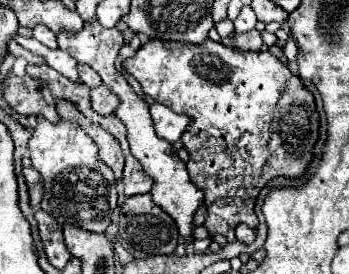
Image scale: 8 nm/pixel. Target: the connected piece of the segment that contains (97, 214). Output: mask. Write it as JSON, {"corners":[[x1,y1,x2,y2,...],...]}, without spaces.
{"corners":[[39,116,35,132,29,140,29,158,31,158,31,166,41,174,45,188,41,210,49,212,59,224,75,224,87,232,97,232,97,234,103,234,107,230,107,226,111,224,111,214,117,208,115,178,111,176,107,164,99,160,99,150,95,148,95,142,75,122,59,120,57,124,51,124,43,120,43,116]]}

